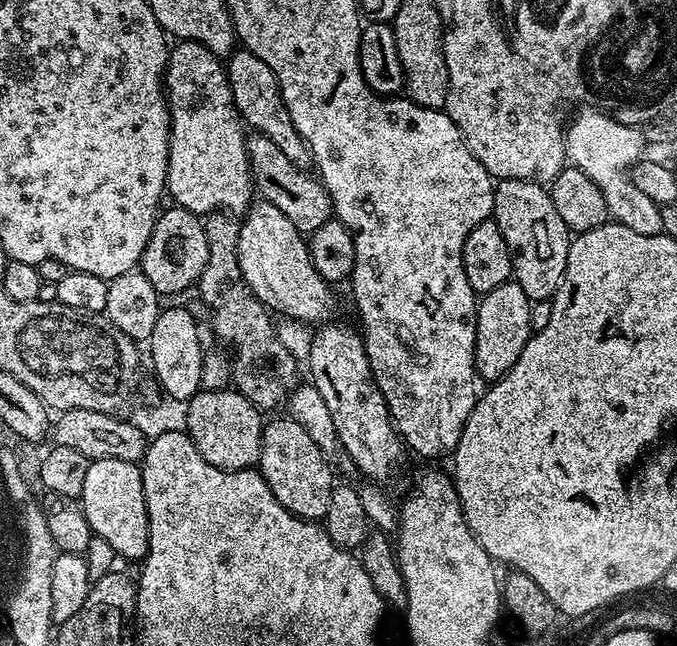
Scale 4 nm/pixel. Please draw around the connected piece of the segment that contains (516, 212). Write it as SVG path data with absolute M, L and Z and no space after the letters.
M502 180L496 184L492 216L512 255L511 279L533 302L551 301L566 274L570 233L554 207L552 193L535 180Z

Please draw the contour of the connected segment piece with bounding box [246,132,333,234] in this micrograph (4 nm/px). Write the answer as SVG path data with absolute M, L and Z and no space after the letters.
M249 133L246 142L253 187L261 199L281 210L282 214L293 222L295 228L305 234L311 234L322 226L322 223L331 219L333 215L332 200L319 179L294 166L290 158L265 135Z

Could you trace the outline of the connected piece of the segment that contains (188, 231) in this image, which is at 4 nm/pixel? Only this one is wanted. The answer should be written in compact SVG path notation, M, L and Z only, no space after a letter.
M179 206L165 207L154 222L150 242L142 254L138 268L150 278L150 286L161 297L167 298L175 292L184 292L197 283L206 266L207 238L204 221L197 213Z

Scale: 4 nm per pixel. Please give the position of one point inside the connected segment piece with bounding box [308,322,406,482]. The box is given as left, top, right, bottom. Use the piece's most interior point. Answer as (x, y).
(337, 360)

